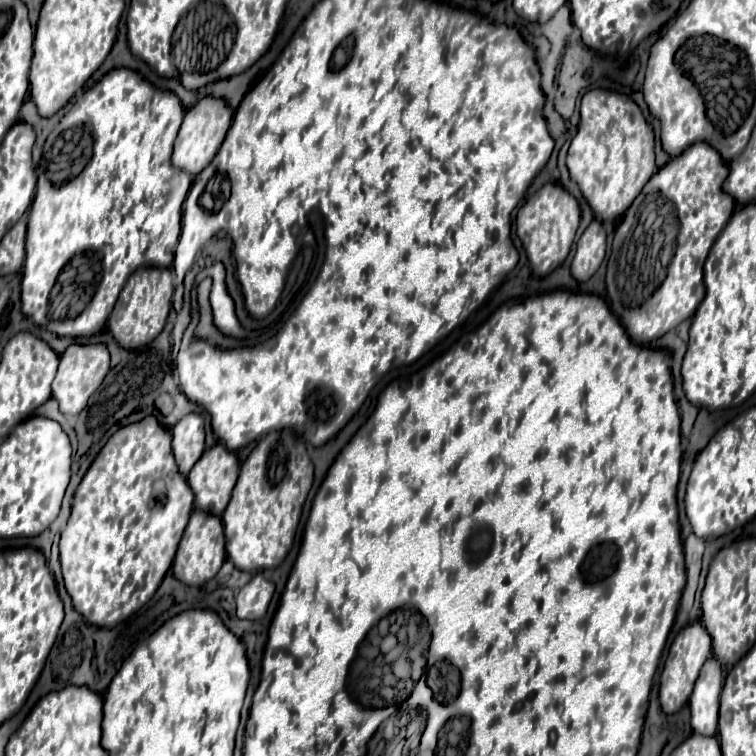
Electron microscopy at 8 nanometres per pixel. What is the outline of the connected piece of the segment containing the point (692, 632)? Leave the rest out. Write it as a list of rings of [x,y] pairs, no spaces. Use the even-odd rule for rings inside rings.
[[[692,622],[688,626],[684,626],[678,636],[674,638],[672,646],[670,646],[670,652],[668,652],[668,658],[664,662],[664,670],[660,674],[660,704],[662,704],[662,710],[666,714],[672,714],[676,710],[682,708],[682,704],[688,702],[690,698],[690,692],[694,688],[694,682],[698,678],[698,672],[702,668],[702,664],[706,662],[706,658],[710,656],[710,634],[706,632],[706,628],[702,628],[700,622]]]

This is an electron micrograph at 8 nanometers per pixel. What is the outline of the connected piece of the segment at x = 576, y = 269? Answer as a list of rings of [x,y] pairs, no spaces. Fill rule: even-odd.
[[[592,220],[590,226],[578,240],[576,254],[572,260],[572,276],[586,282],[602,264],[606,254],[606,232],[600,220]]]

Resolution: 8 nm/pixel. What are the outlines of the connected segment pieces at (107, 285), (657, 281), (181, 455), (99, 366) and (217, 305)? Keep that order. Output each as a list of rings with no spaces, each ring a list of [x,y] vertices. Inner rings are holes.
[[[114,68],[114,70],[110,70],[110,72],[108,72],[108,74],[104,74],[104,76],[102,76],[102,80],[100,80],[100,82],[98,82],[98,84],[94,84],[94,86],[92,86],[92,88],[90,88],[90,90],[86,90],[86,94],[82,94],[82,98],[80,98],[80,100],[78,100],[78,102],[76,102],[76,104],[74,104],[74,106],[72,106],[72,108],[70,108],[70,112],[68,112],[68,114],[66,114],[66,116],[64,116],[64,118],[62,118],[62,120],[60,120],[60,122],[58,122],[58,124],[56,124],[56,128],[54,128],[54,130],[52,130],[52,132],[50,132],[50,136],[48,136],[48,138],[46,138],[46,144],[44,144],[44,152],[42,152],[42,162],[44,162],[44,168],[42,168],[42,170],[44,170],[44,172],[40,172],[40,174],[38,174],[38,186],[36,186],[36,196],[34,196],[34,202],[32,202],[32,208],[30,208],[30,220],[28,220],[28,238],[26,238],[26,262],[24,262],[24,268],[22,268],[22,312],[24,312],[24,314],[26,314],[26,316],[30,316],[30,318],[32,318],[32,320],[34,320],[34,322],[36,322],[36,324],[38,324],[38,326],[46,326],[46,324],[48,324],[48,325],[47,325],[47,329],[48,329],[48,330],[49,330],[49,331],[51,331],[51,332],[53,332],[53,333],[55,333],[55,334],[58,334],[58,336],[92,336],[92,334],[96,334],[96,332],[100,332],[100,330],[102,330],[102,328],[104,328],[104,324],[106,324],[106,320],[108,320],[108,316],[110,316],[110,312],[112,312],[112,308],[114,308],[114,304],[116,304],[116,300],[118,300],[118,294],[120,294],[120,290],[122,290],[122,286],[124,286],[124,282],[126,282],[126,278],[128,278],[128,276],[130,276],[130,274],[132,274],[132,272],[134,272],[134,270],[136,270],[136,268],[140,268],[140,266],[158,266],[158,268],[166,268],[166,266],[170,266],[170,264],[172,264],[172,260],[174,260],[174,248],[176,248],[176,242],[178,242],[178,236],[180,236],[180,233],[181,233],[181,217],[182,217],[182,204],[183,204],[183,202],[184,202],[184,200],[185,200],[185,198],[186,198],[186,196],[187,196],[187,193],[188,193],[188,191],[189,191],[189,189],[190,189],[190,186],[191,186],[191,185],[192,185],[192,182],[193,182],[193,180],[192,180],[192,178],[191,178],[191,176],[190,176],[190,175],[189,175],[189,174],[188,174],[188,173],[186,173],[186,172],[185,172],[185,171],[184,171],[184,170],[180,170],[180,168],[174,168],[174,166],[172,166],[172,160],[170,160],[170,156],[172,156],[172,146],[174,146],[174,140],[176,140],[176,136],[178,136],[178,128],[180,128],[180,124],[182,124],[182,116],[184,116],[184,106],[182,106],[182,104],[180,104],[180,100],[178,100],[178,96],[176,96],[176,94],[174,94],[174,92],[162,92],[162,90],[158,90],[158,88],[156,88],[156,86],[152,86],[152,84],[150,84],[150,82],[146,82],[146,80],[144,80],[144,78],[142,78],[142,76],[138,76],[138,74],[136,74],[136,72],[134,72],[134,70],[130,70],[130,68]],[[54,172],[78,172],[78,174],[76,174],[76,176],[74,176],[74,178],[72,178],[72,180],[68,180],[68,182],[62,182],[62,184],[60,184],[60,182],[58,182],[58,180],[60,180],[60,178],[58,178],[58,176],[56,176],[56,174],[54,174]],[[100,252],[102,252],[102,260],[106,260],[106,272],[102,272],[102,260],[100,260]],[[72,256],[74,256],[74,264],[76,264],[76,272],[74,272],[74,276],[72,276],[72,278],[64,278],[64,280],[62,280],[62,288],[60,288],[60,290],[54,290],[54,288],[52,288],[52,286],[54,286],[54,284],[56,284],[56,282],[54,282],[54,280],[56,280],[56,276],[58,276],[58,272],[60,272],[60,270],[62,270],[62,268],[64,268],[64,264],[66,264],[66,262],[68,262],[68,260],[70,260],[70,258],[72,258]]]
[[[706,142],[692,144],[682,156],[672,158],[648,182],[646,188],[634,198],[634,204],[624,212],[612,240],[608,258],[606,284],[608,300],[614,314],[622,320],[626,332],[636,344],[650,344],[664,332],[676,328],[682,320],[690,318],[704,298],[704,262],[706,256],[732,216],[736,202],[726,196],[722,184],[728,176],[728,166],[714,148]]]
[[[186,414],[172,428],[172,448],[178,462],[178,468],[184,476],[188,476],[190,468],[204,452],[204,420],[200,414]]]
[[[98,342],[86,346],[80,344],[68,346],[66,352],[60,356],[58,374],[52,382],[52,396],[60,402],[62,414],[78,414],[88,404],[88,398],[98,390],[108,370],[110,370],[110,354],[106,344]]]
[[[214,262],[214,266],[206,268],[202,272],[206,272],[206,277],[210,276],[214,280],[212,284],[212,292],[210,292],[210,304],[212,304],[212,312],[214,312],[214,324],[220,328],[220,332],[234,336],[234,338],[244,338],[246,330],[240,326],[236,312],[234,312],[234,300],[228,294],[226,288],[226,270],[222,262]]]

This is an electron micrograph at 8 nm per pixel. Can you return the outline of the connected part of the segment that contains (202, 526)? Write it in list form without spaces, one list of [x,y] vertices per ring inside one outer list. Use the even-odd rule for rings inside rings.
[[[194,510],[190,516],[190,522],[184,530],[184,536],[180,540],[174,564],[172,564],[172,572],[178,580],[182,580],[188,586],[202,586],[204,582],[208,582],[210,578],[216,576],[216,572],[220,570],[222,562],[226,560],[226,550],[224,550],[224,526],[222,520],[214,514],[202,512],[202,510]]]

